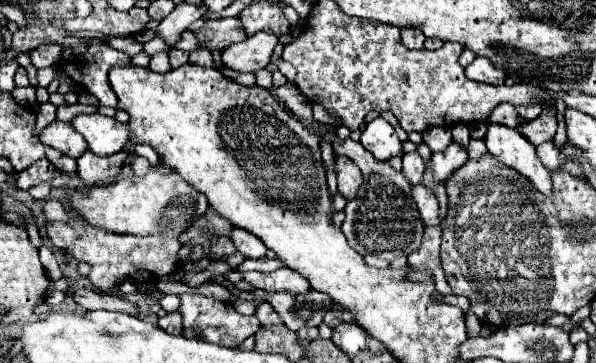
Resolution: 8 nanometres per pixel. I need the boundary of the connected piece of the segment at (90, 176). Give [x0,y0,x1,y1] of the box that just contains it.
[78,150,130,186]

